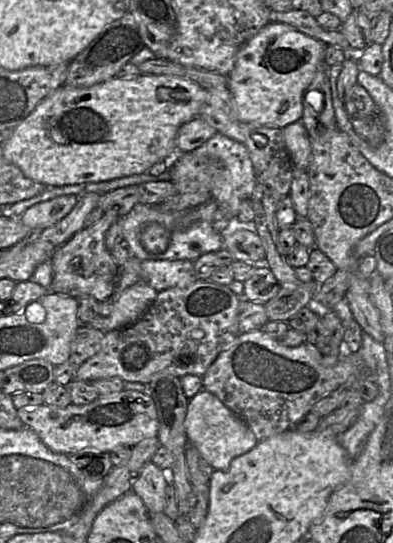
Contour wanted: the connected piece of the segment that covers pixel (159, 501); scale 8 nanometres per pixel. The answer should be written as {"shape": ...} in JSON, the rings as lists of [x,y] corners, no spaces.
{"shape":[[[151,461],[143,467],[132,491],[142,499],[150,513],[163,513],[168,486],[163,470]]]}

